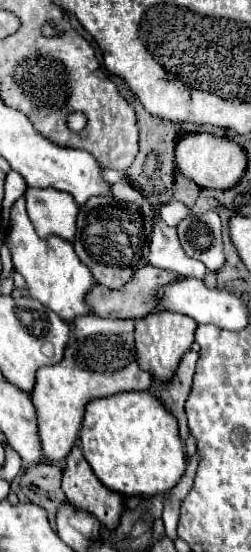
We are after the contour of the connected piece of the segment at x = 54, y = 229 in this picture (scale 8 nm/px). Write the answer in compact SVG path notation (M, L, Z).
M27 188L27 214L41 238L59 236L63 240L73 240L75 222L79 206L69 198L69 194L59 190L37 190Z

